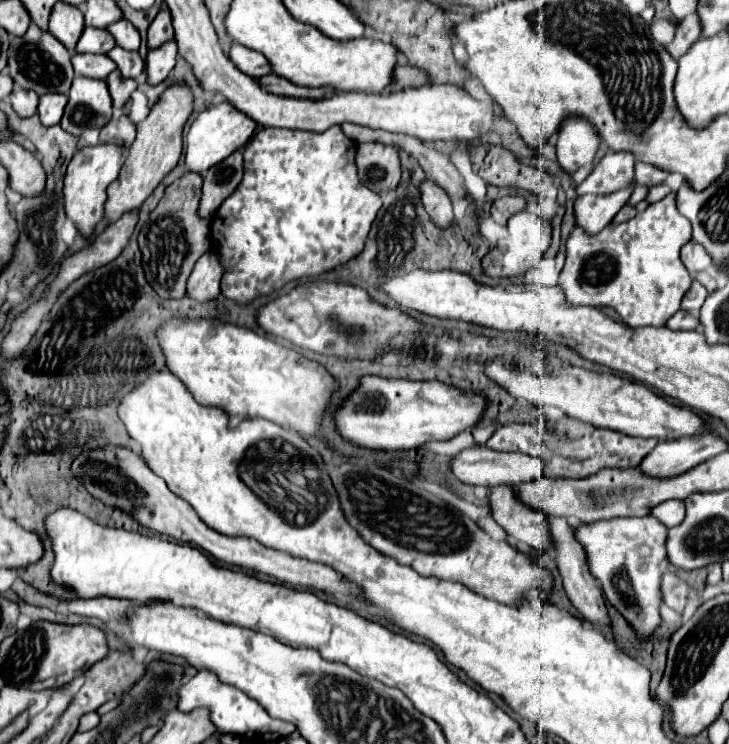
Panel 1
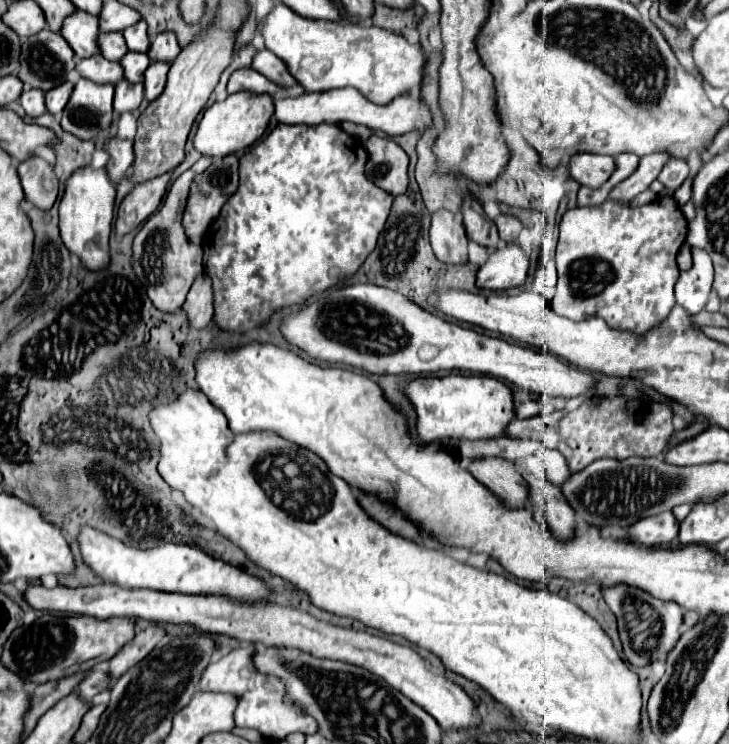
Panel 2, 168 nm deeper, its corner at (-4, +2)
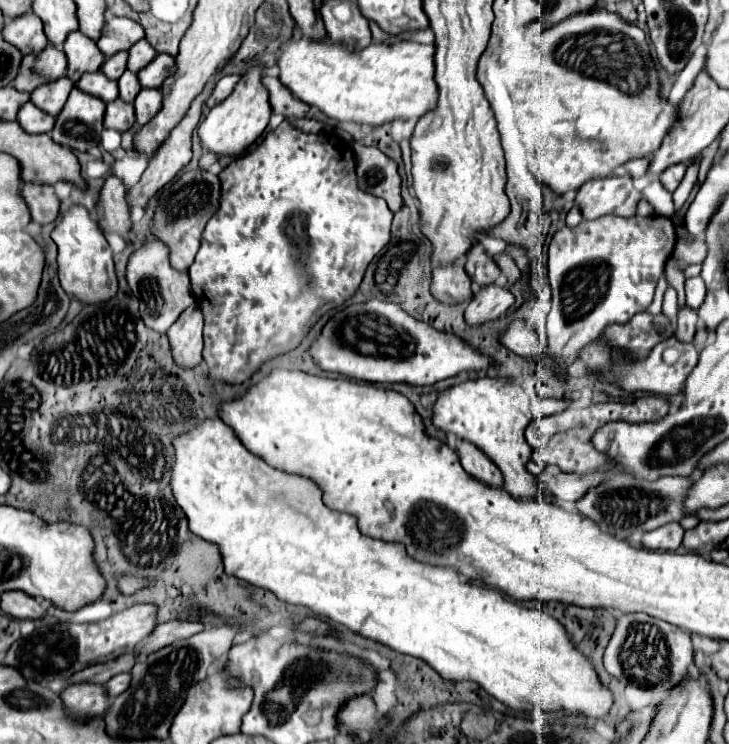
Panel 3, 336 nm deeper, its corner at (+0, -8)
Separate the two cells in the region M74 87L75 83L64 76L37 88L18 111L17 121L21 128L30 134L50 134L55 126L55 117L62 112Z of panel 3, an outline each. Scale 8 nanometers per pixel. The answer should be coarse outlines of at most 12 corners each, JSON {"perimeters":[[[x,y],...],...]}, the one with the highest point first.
{"perimeters":[[[67,76],[43,84],[31,100],[58,117],[74,89]],[[31,99],[18,111],[17,121],[30,134],[50,134],[55,117]]]}

